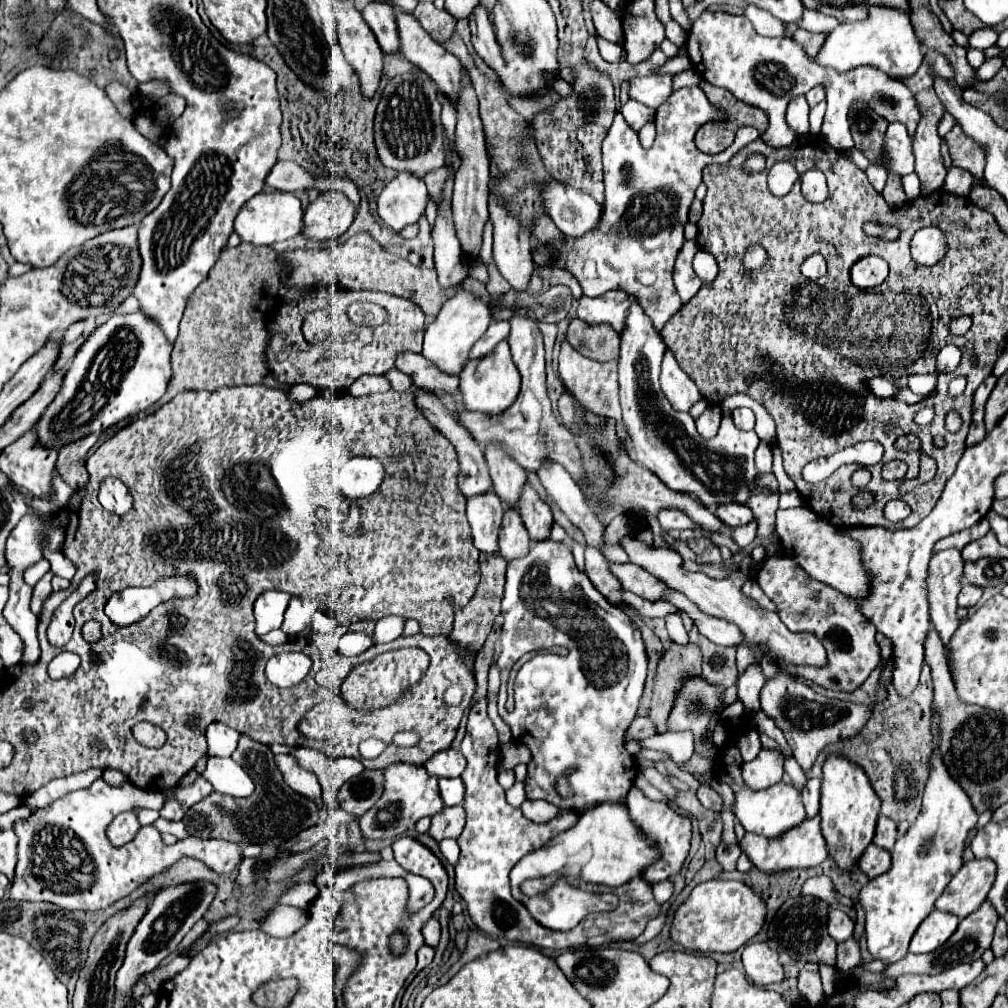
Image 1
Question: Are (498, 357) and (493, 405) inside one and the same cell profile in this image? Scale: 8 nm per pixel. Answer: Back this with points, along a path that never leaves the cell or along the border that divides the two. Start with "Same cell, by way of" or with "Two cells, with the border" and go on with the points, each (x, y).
Same cell, by way of (500, 381)

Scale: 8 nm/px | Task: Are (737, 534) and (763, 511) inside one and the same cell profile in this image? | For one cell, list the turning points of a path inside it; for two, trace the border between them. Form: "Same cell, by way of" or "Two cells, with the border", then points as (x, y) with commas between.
Two cells, with the border (743, 548), (750, 545), (756, 538), (758, 522), (753, 518)

